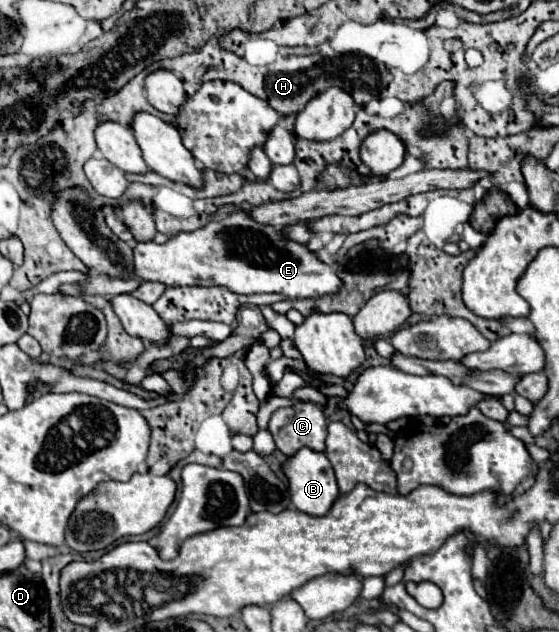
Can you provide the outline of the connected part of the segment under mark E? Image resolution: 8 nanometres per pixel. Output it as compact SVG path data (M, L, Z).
M243 207L241 213L213 219L197 231L173 235L163 245L155 241L135 243L135 275L171 287L223 285L233 293L283 293L289 299L311 299L339 289L341 281L329 265L321 263L305 245L285 241L279 229L255 223L247 211L249 207Z

